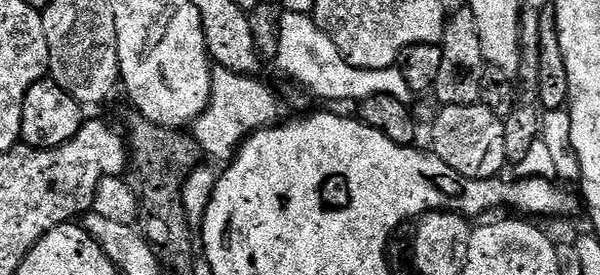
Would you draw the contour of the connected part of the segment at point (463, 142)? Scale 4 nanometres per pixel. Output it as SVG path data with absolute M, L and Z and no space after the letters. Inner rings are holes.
M446 105L439 110L436 122L432 125L431 152L442 159L442 163L450 163L458 175L466 175L470 179L490 179L503 174L504 164L509 160L506 155L506 135L504 122L494 111L485 105Z

